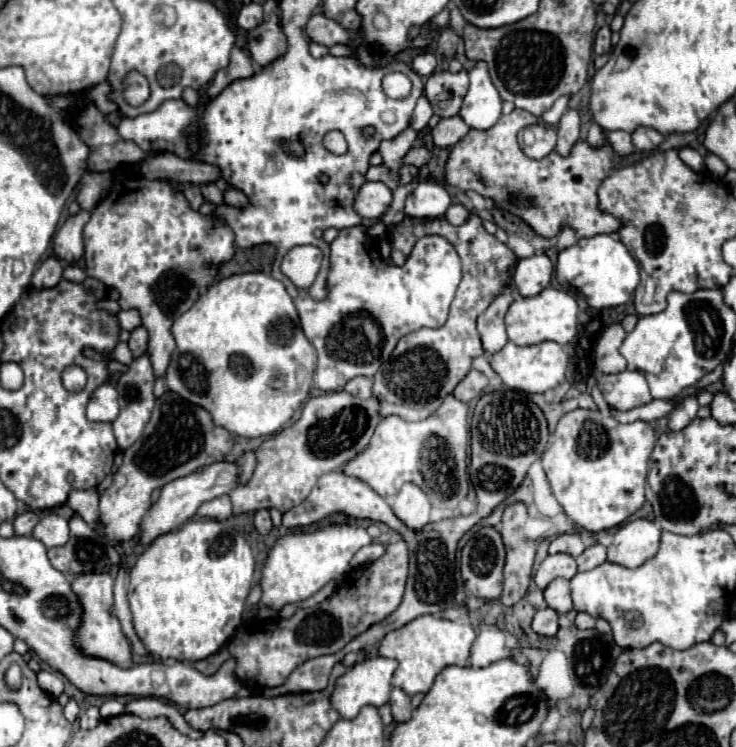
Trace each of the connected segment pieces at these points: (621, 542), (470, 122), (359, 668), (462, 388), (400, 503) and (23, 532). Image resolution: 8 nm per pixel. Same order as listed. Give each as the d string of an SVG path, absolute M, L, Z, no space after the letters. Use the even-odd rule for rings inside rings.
M633 520L623 524L607 548L607 562L625 568L637 568L657 554L661 530L651 520Z
M477 62L475 68L469 72L469 92L463 100L459 116L469 128L475 130L489 130L501 116L501 98L495 90L485 62Z
M375 656L375 658L367 658L359 664L355 664L347 674L337 678L335 690L331 694L331 704L333 708L341 714L341 718L355 718L359 714L359 710L367 704L371 706L383 706L389 702L389 694L391 694L391 678L393 672L397 670L397 660L389 660L383 656Z
M471 370L471 372L457 384L457 388L453 390L453 396L455 396L457 400L469 404L471 400L479 398L479 396L485 392L487 384L489 384L489 380L487 380L481 372Z
M405 484L393 498L391 498L393 514L413 530L421 530L429 524L431 504L425 492L415 484Z
M25 512L25 514L19 514L15 520L13 520L13 526L15 526L15 534L17 536L29 536L31 530L35 528L35 524L39 522L39 516L35 512Z

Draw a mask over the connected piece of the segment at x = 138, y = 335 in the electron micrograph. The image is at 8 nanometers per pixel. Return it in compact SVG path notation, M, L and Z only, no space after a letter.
M141 326L141 328L135 328L133 332L131 332L131 336L129 336L129 350L131 350L131 354L133 354L133 358L139 358L139 356L143 356L145 352L147 352L147 330Z

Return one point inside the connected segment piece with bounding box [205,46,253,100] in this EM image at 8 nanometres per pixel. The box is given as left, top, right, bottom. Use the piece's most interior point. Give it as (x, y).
(240, 66)

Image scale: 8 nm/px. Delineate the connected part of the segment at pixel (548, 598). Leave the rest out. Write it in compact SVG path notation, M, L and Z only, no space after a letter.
M557 578L545 588L545 602L549 608L553 608L557 614L567 614L573 610L573 600L571 600L571 590L569 590L569 580Z

